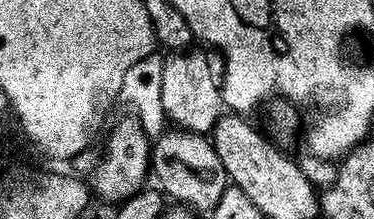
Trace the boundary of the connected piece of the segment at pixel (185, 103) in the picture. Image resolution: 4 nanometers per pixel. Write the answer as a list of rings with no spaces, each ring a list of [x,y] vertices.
[[[192,47],[164,56],[161,102],[166,120],[176,129],[210,134],[221,114],[223,103],[223,54],[211,47]]]

